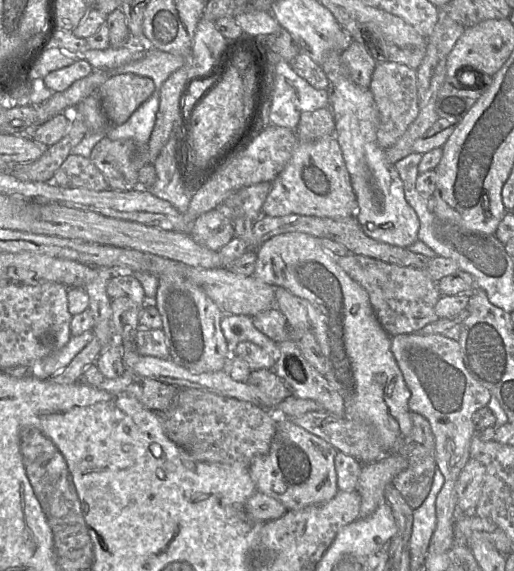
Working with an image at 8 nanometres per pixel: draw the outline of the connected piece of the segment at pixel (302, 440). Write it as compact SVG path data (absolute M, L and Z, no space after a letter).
M275 414L276 433L269 452L255 457L249 464L256 492L281 502L287 511L300 510L330 501L338 492L335 448L322 438L294 424L289 417Z

